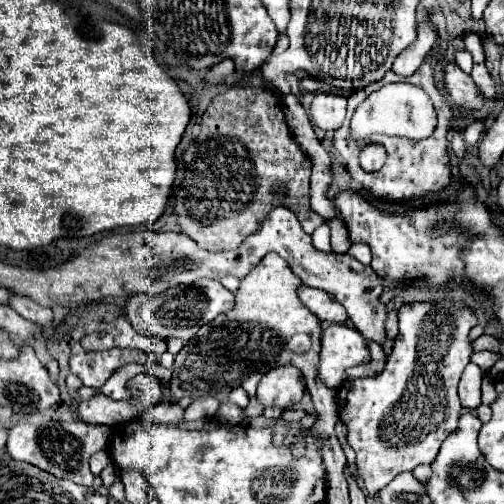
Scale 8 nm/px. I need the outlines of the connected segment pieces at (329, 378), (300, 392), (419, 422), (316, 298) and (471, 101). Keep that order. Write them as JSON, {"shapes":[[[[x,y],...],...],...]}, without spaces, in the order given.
{"shapes":[[[[331,325],[323,331],[321,339],[321,363],[319,375],[321,381],[335,389],[341,383],[341,375],[345,369],[367,363],[371,359],[367,341],[361,333],[347,325]]],[[[279,365],[263,375],[255,399],[263,405],[277,405],[281,409],[297,405],[305,395],[305,381],[301,369],[295,365]]],[[[439,299],[409,303],[399,309],[399,321],[399,325],[405,325],[405,335],[397,335],[385,371],[377,377],[345,381],[337,391],[339,417],[347,425],[349,445],[357,453],[359,477],[371,495],[381,491],[395,475],[413,471],[417,465],[431,463],[437,457],[445,437],[457,429],[457,419],[461,415],[457,385],[473,355],[469,331],[477,325],[477,317],[473,309],[461,301]]],[[[303,285],[299,289],[299,299],[321,319],[321,321],[329,321],[329,323],[345,323],[347,321],[347,311],[343,309],[343,305],[329,293],[321,291],[321,289],[313,289]]],[[[449,63],[445,67],[443,83],[445,83],[449,99],[455,105],[459,105],[459,107],[463,107],[463,109],[467,109],[471,113],[475,113],[475,111],[479,111],[483,107],[485,97],[483,97],[481,89],[471,79],[471,75],[465,75],[455,63]]]]}

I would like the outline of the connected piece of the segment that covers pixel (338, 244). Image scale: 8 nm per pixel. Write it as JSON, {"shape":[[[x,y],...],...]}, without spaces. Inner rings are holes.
{"shape":[[[337,217],[329,219],[329,227],[331,227],[331,249],[335,253],[347,253],[351,243],[349,243],[349,233],[347,233],[343,221],[339,221]]]}

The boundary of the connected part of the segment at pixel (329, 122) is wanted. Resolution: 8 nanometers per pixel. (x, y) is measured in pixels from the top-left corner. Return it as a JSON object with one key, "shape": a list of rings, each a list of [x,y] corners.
{"shape":[[[317,93],[311,105],[311,119],[317,127],[325,131],[337,131],[345,121],[347,97],[335,93]]]}

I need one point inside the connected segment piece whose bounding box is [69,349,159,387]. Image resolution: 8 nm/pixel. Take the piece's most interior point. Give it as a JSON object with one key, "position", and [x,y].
{"position":[93,368]}

